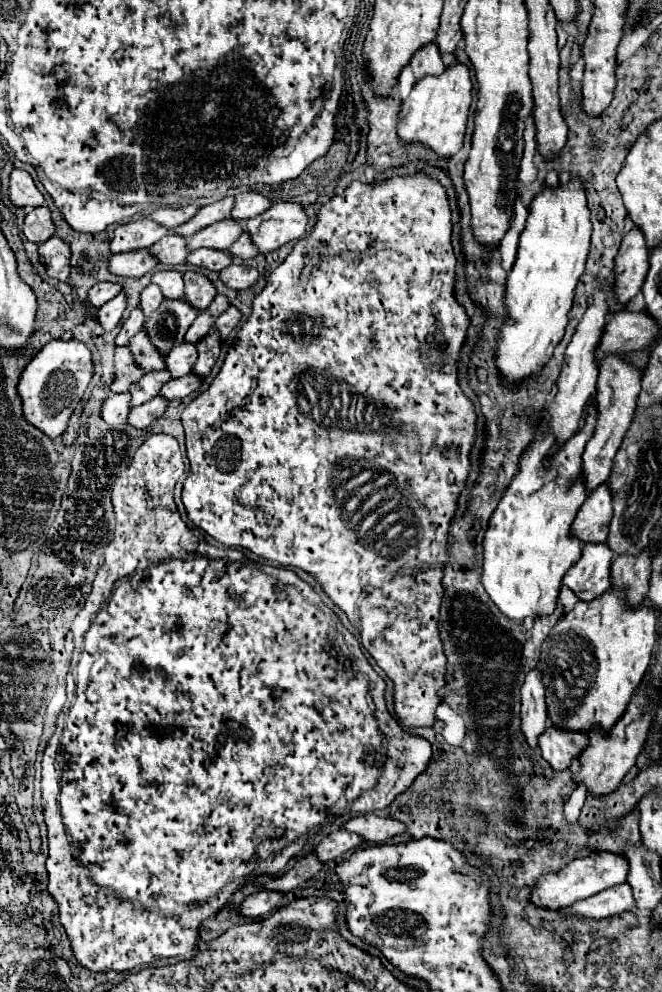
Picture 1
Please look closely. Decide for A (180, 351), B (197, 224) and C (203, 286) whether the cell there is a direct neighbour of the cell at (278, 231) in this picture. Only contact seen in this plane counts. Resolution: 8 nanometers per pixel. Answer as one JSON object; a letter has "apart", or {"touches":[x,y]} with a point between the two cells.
{"A":"apart","B":"apart","C":"apart"}

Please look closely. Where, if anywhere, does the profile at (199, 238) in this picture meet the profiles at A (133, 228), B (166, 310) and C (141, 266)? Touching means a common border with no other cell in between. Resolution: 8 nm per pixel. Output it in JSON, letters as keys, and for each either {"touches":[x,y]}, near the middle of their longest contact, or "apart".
{"A":"apart","B":"apart","C":"apart"}

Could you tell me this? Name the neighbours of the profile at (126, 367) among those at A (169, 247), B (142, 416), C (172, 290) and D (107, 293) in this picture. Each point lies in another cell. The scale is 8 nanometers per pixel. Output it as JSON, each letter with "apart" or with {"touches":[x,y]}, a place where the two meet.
{"A":"apart","B":"apart","C":"apart","D":"apart"}

